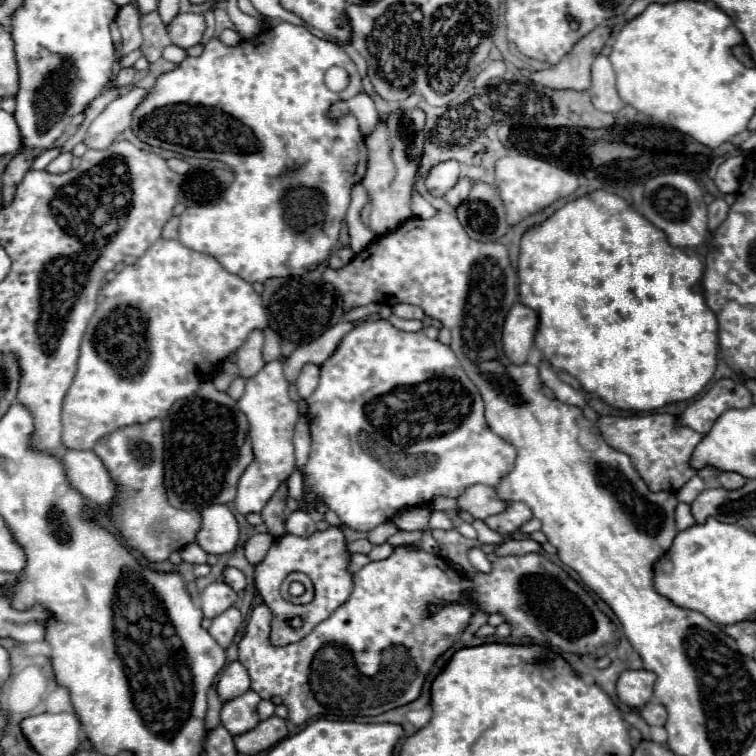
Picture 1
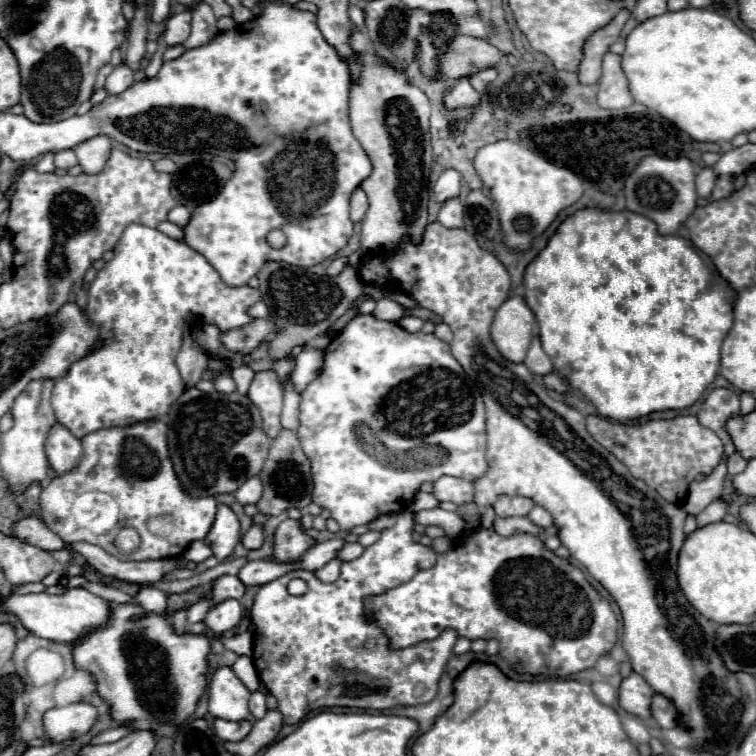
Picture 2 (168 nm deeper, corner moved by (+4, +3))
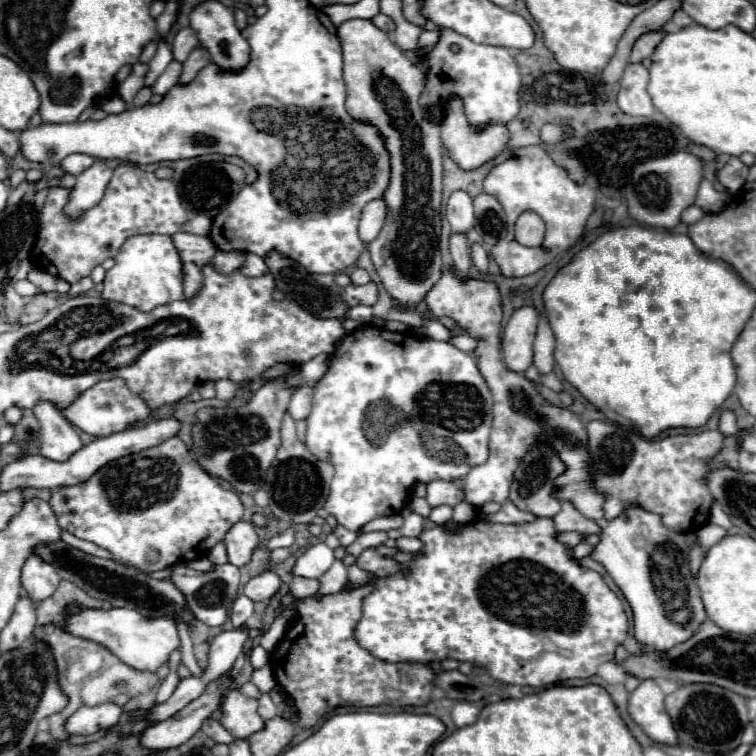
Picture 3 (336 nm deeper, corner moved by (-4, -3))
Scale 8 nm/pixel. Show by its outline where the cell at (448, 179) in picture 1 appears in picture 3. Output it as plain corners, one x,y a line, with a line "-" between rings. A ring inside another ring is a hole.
454,190
448,198
446,216
452,226
452,232
468,232
474,226
472,198
464,194
464,190

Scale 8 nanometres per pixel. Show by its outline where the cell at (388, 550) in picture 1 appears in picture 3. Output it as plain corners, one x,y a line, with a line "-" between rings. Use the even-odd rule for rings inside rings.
335,560
330,570
320,577
320,590
318,590
318,596
340,591
346,584
347,579
347,567
342,561

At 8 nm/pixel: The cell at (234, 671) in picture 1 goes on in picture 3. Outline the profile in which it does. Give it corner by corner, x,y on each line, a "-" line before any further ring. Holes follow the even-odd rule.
230,690
222,698
222,726
234,738
248,738
264,728
264,720
258,714
258,700
244,696
240,690

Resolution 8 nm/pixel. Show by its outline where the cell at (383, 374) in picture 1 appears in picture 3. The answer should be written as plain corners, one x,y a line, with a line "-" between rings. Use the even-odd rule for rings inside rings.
366,326
346,334
330,356
328,372
314,388
312,412
306,424
308,450
334,466
330,496
324,510
348,530
360,530
378,516
400,512
416,482
428,484
436,478
462,480
472,466
488,460
492,394
472,354
426,336

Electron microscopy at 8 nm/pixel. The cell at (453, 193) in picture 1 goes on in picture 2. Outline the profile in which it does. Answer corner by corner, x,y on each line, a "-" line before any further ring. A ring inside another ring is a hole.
458,198
456,200
448,200
448,204
442,204
442,210
438,214
438,222
444,228
464,228
462,214
464,214
462,202

